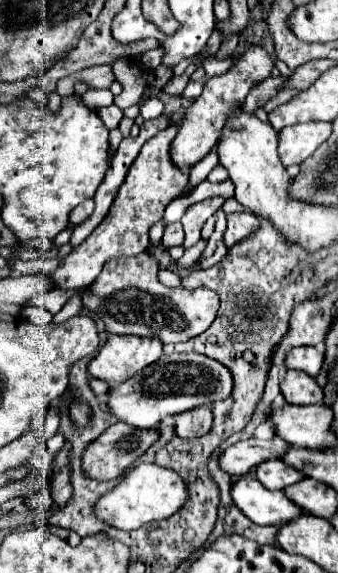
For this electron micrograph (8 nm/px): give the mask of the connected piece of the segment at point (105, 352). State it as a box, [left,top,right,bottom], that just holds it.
[89,334,163,386]

